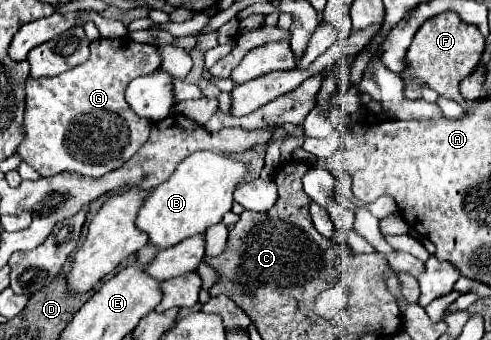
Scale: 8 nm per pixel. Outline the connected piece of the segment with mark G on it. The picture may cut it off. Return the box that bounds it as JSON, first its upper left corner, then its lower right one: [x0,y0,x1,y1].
[18,37,160,177]

